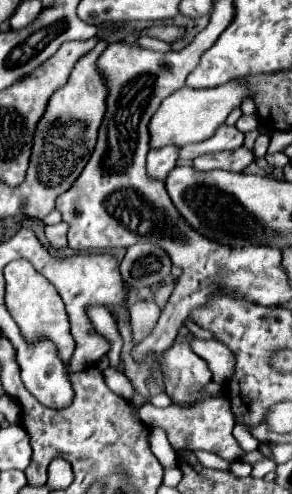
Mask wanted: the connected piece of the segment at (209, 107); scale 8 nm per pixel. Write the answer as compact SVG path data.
M227 82L219 88L205 88L205 90L193 90L189 86L173 92L169 98L163 100L161 108L153 114L149 122L149 146L151 148L163 148L163 146L185 146L193 142L207 140L213 136L213 132L225 122L229 112L241 104L243 98L247 98L249 92L245 86L237 82Z

